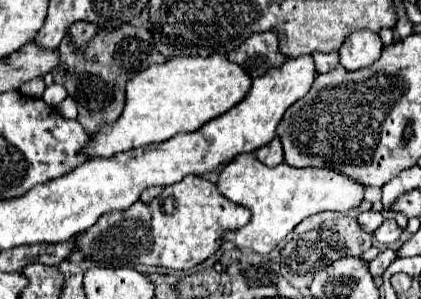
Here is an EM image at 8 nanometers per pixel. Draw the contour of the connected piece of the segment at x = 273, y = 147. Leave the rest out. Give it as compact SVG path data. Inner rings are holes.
M275 136L275 140L271 140L267 144L267 156L263 160L263 164L267 166L277 166L283 162L283 146L281 146L281 140Z

